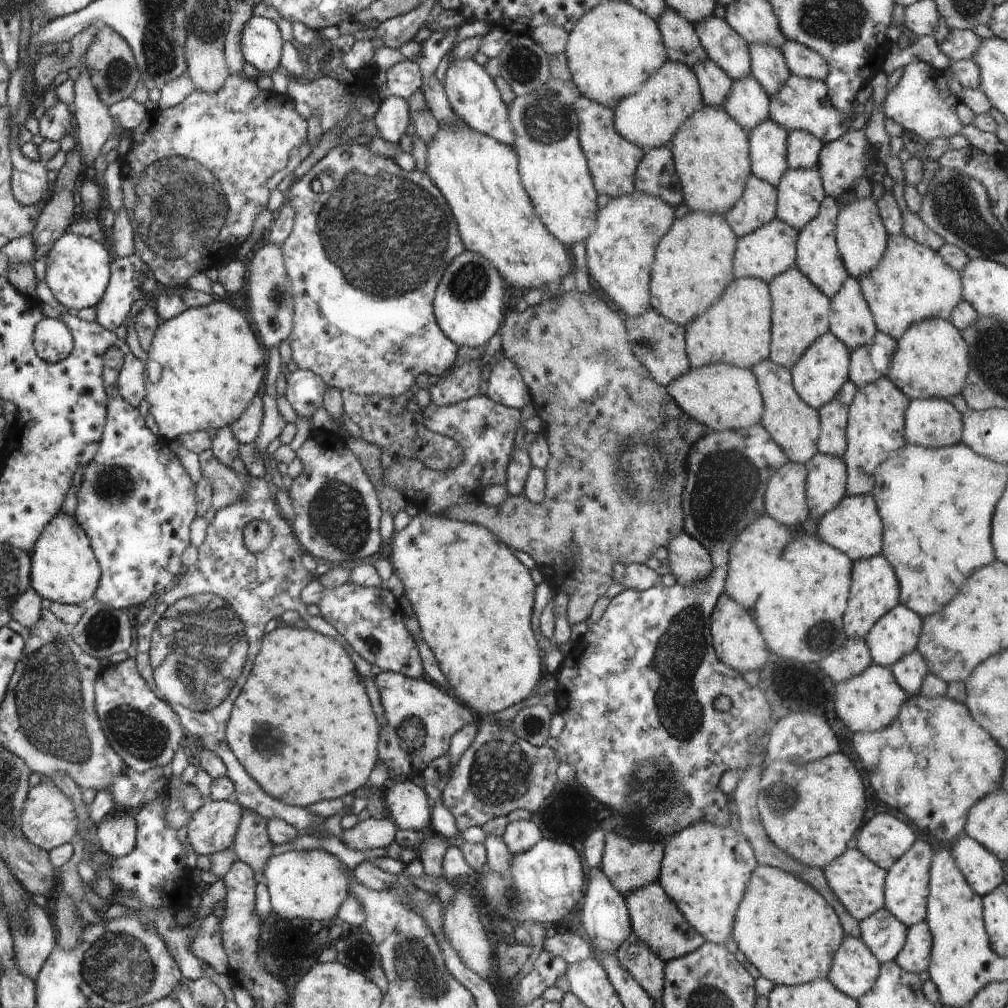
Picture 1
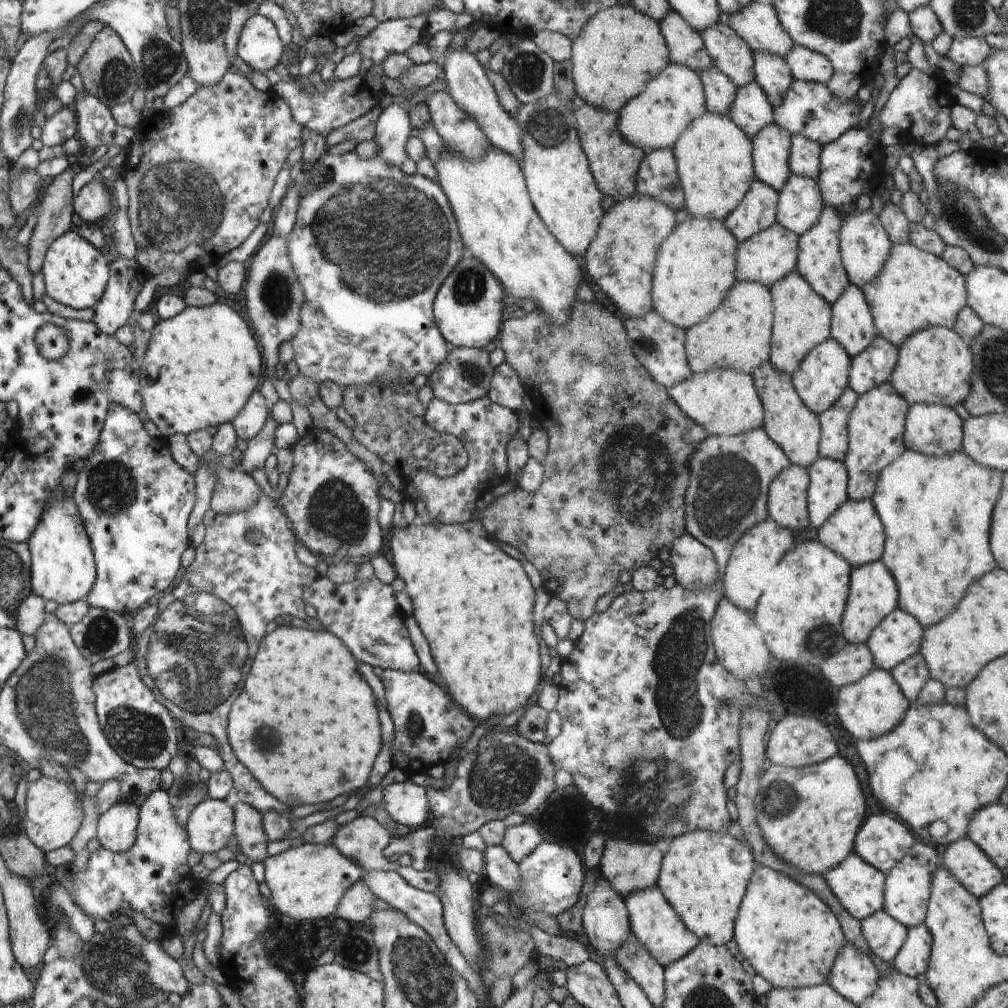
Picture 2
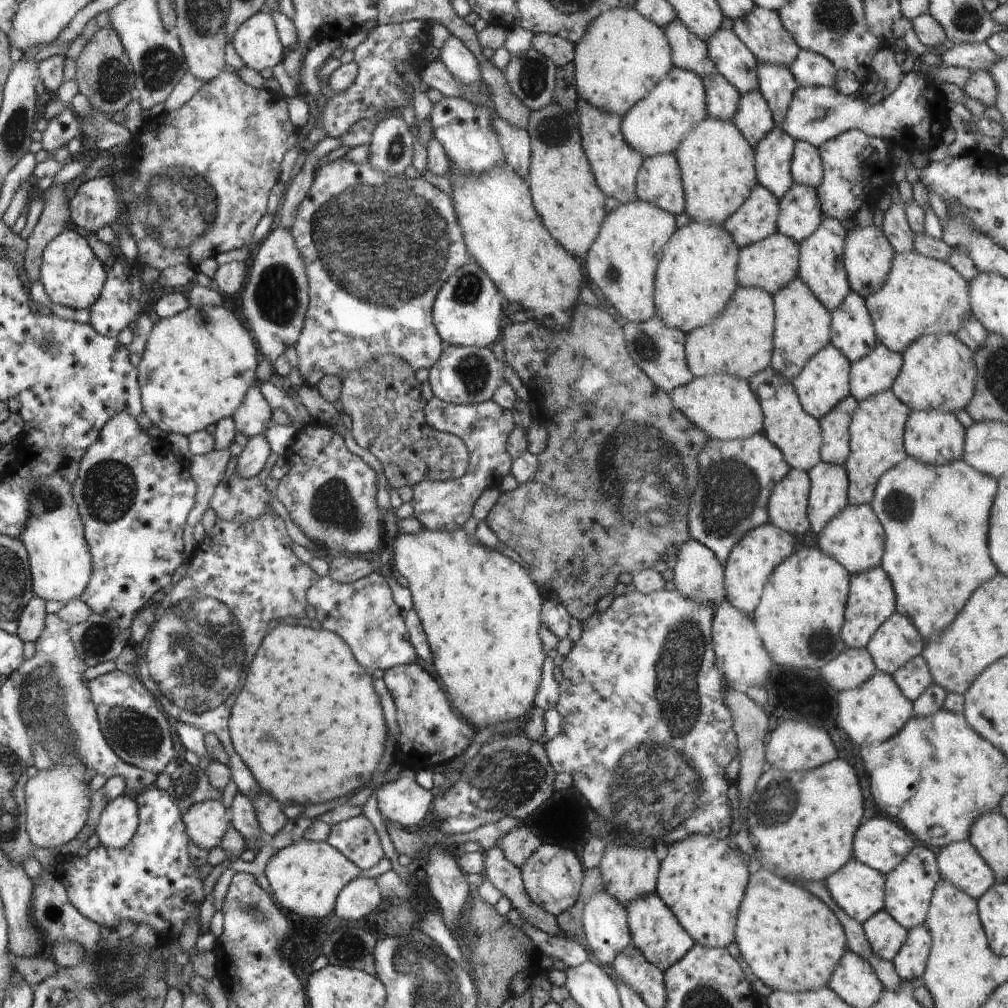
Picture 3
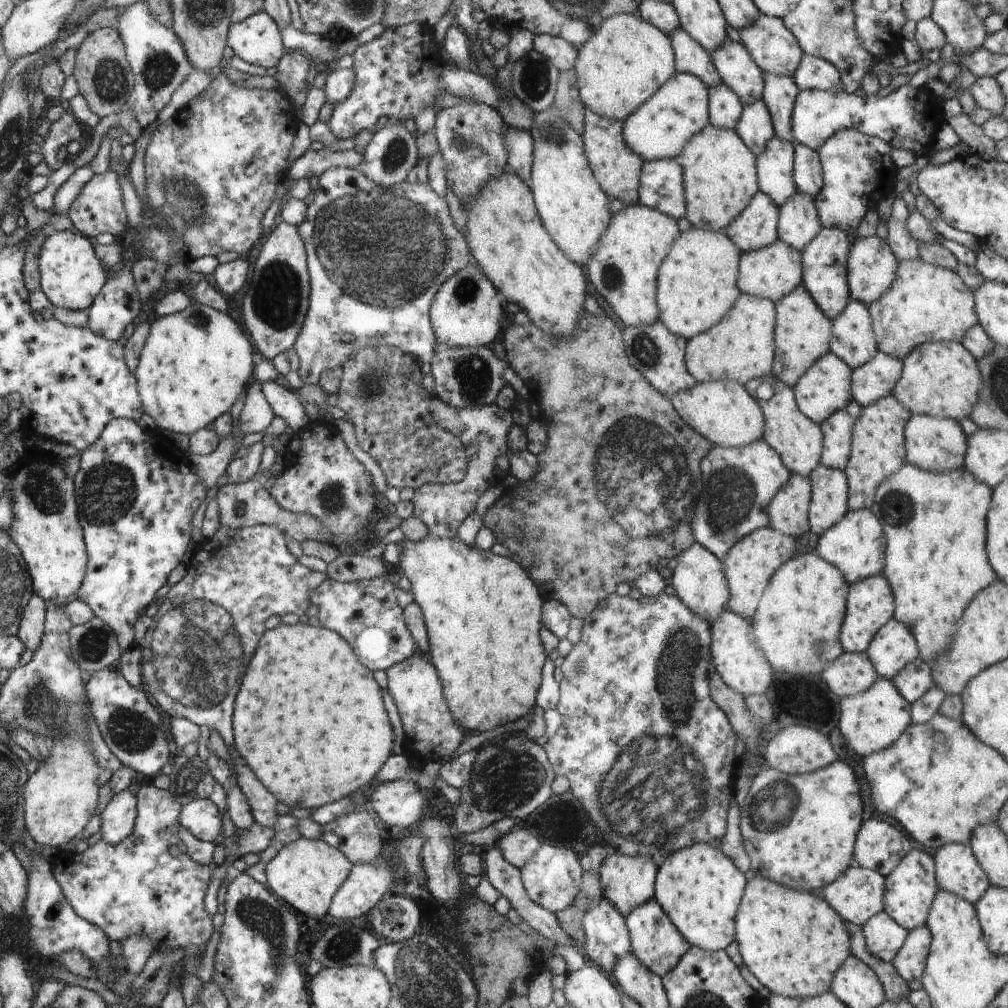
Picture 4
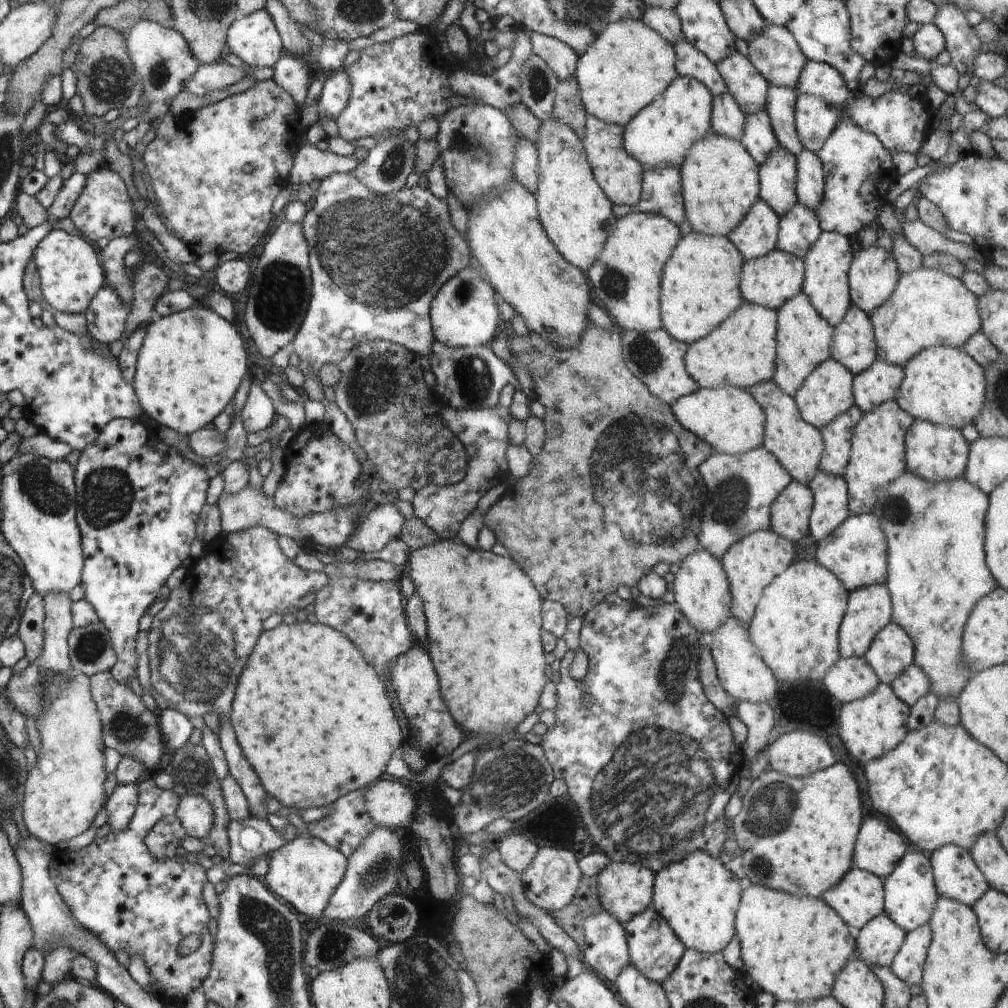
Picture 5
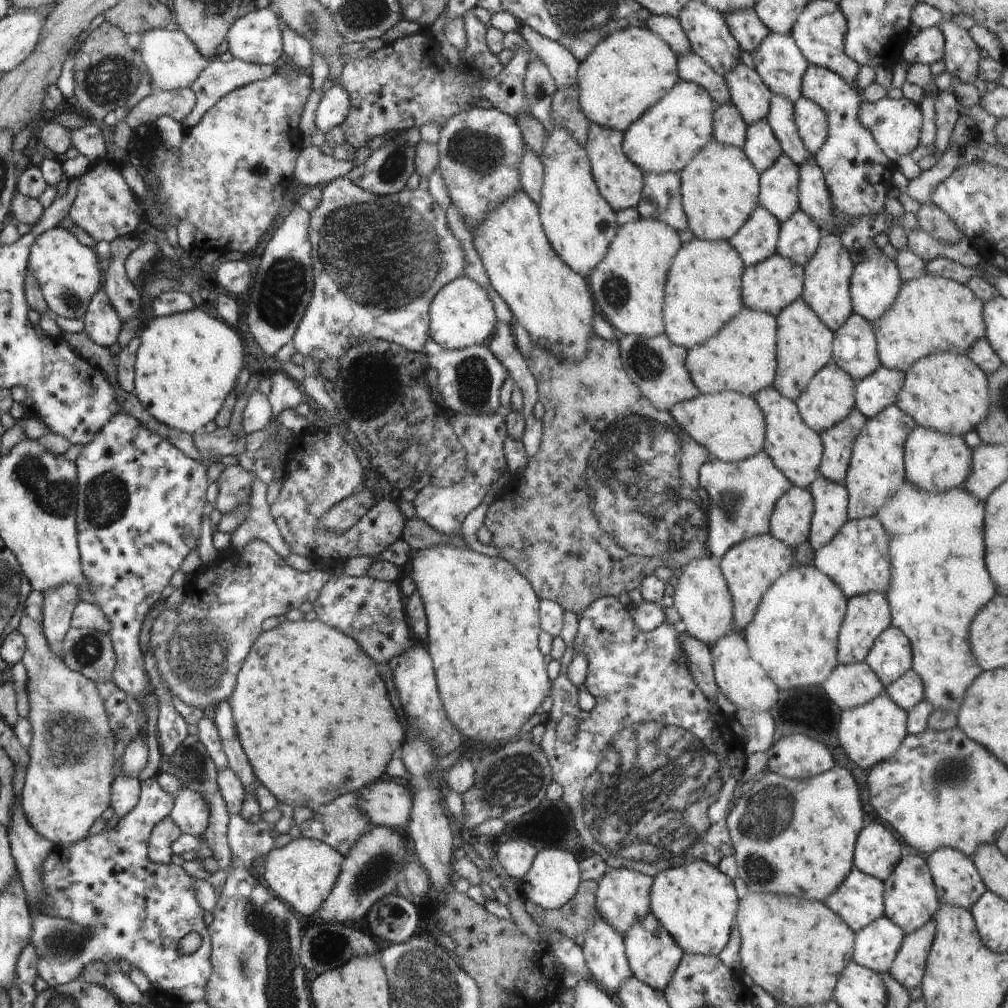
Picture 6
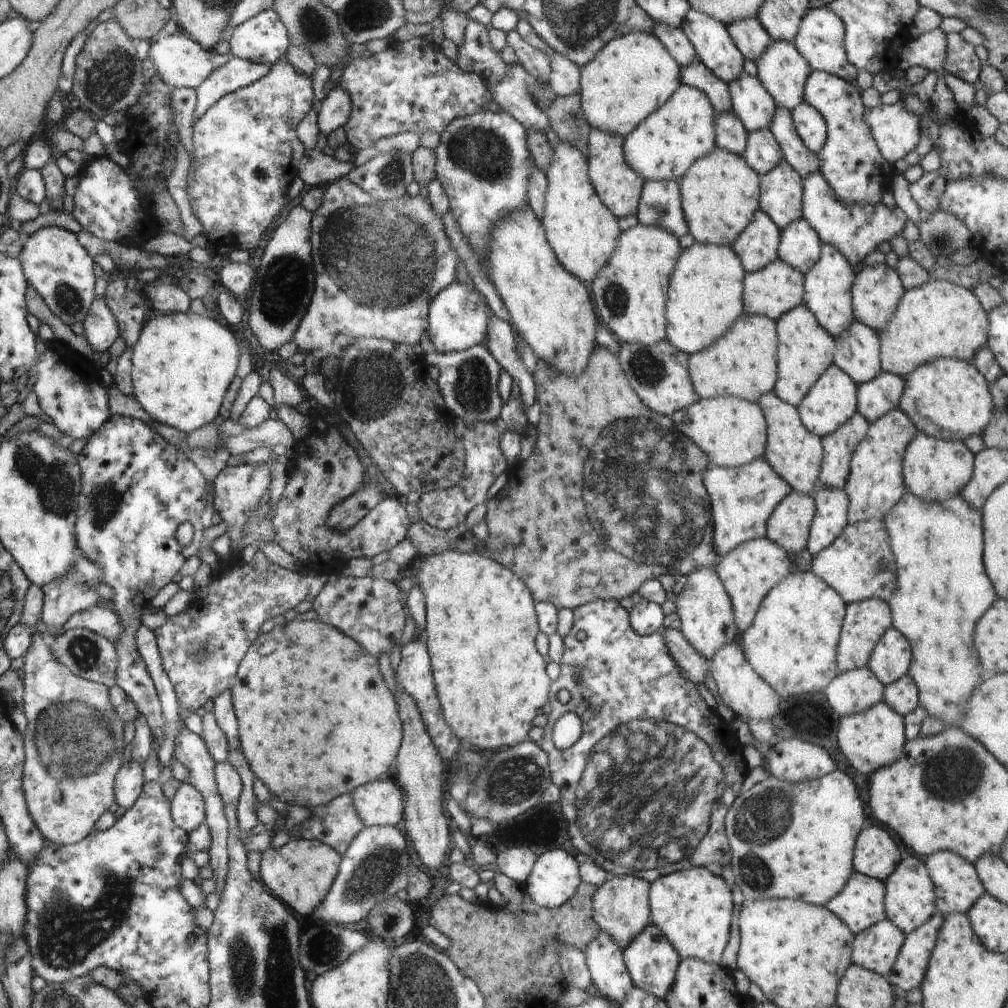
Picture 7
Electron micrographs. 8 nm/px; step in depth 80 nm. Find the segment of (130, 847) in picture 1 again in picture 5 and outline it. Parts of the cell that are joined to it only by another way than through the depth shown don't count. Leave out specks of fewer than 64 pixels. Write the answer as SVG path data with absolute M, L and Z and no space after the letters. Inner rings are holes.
M137 783L120 784L115 786L108 798L108 821L112 833L120 832L128 826L136 810L139 792Z

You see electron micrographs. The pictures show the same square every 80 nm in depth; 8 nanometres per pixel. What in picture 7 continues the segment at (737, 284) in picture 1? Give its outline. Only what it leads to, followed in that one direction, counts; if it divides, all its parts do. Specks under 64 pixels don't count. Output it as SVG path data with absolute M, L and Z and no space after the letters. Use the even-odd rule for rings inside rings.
M742 313L713 345L700 352L689 355L688 370L694 390L700 399L733 396L757 403L758 399L769 392L774 392L777 381L777 346L776 321L762 315Z

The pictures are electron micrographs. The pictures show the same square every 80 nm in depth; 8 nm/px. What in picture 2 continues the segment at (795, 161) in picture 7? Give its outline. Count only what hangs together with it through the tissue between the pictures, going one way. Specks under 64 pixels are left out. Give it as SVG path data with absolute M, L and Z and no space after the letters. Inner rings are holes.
M753 53L755 81L766 94L772 108L780 106L782 96L794 80L787 60L770 53Z

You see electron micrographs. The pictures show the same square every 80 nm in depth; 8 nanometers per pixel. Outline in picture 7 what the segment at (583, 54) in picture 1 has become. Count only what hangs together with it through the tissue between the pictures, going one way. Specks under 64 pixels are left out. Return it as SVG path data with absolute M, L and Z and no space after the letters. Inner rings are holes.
M631 32L605 43L605 47L580 71L581 107L591 127L625 138L641 122L657 111L681 85L681 69L654 34Z

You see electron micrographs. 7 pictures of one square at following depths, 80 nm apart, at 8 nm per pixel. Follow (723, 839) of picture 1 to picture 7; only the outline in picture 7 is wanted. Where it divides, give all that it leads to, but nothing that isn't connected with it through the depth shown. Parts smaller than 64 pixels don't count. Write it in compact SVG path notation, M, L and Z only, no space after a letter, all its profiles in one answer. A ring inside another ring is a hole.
M684 866L682 870L659 876L649 888L651 922L672 943L682 959L697 958L720 964L730 936L732 922L732 891L720 876L704 867Z

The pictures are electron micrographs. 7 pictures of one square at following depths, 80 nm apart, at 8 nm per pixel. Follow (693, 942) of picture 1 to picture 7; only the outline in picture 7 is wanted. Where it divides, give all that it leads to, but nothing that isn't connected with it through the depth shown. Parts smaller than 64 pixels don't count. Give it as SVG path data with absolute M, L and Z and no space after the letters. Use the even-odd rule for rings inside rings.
M652 922L636 936L623 950L630 978L636 987L648 994L653 994L656 998L665 1000L666 995L672 990L677 966L680 964L681 958L666 935L660 932L660 929Z

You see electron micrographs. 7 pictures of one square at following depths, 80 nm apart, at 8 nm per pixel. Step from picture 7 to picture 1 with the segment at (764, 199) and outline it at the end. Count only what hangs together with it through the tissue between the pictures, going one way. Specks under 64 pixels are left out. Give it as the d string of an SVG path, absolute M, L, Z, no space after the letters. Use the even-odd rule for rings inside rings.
M772 119L761 122L748 132L751 172L760 180L777 186L787 165L788 133Z

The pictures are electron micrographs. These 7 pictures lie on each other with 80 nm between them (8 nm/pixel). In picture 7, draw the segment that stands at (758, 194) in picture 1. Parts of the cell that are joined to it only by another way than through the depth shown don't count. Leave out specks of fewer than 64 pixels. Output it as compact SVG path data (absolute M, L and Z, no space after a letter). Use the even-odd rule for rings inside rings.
M756 211L752 222L732 241L731 249L738 255L746 273L753 273L777 259L781 230L764 211Z

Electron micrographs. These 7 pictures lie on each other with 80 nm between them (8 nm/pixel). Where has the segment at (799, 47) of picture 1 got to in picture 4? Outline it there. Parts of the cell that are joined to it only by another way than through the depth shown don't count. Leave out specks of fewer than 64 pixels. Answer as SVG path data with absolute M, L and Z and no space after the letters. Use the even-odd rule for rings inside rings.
M806 53L793 74L793 81L800 91L828 91L836 95L843 90L839 70L831 62Z

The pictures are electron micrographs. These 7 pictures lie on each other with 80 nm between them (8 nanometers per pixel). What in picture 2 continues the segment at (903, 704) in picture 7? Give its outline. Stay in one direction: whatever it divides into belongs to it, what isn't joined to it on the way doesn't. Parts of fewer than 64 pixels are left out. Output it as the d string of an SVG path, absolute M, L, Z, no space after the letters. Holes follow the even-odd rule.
M920 652L896 665L890 674L910 703L917 700L924 683L930 678L927 662Z

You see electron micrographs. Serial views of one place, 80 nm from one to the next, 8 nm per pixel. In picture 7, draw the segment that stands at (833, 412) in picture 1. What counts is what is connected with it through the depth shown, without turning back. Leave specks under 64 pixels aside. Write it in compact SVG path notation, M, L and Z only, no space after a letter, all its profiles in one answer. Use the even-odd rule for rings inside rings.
M857 412L832 434L821 438L825 453L819 467L819 485L845 490L853 452L868 429L869 422Z

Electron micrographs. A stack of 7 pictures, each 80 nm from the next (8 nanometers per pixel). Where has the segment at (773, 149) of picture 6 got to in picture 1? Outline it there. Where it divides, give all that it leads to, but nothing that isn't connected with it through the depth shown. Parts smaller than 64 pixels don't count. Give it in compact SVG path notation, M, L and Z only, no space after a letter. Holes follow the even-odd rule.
M750 74L733 81L724 110L748 133L770 119L769 99L763 86Z

